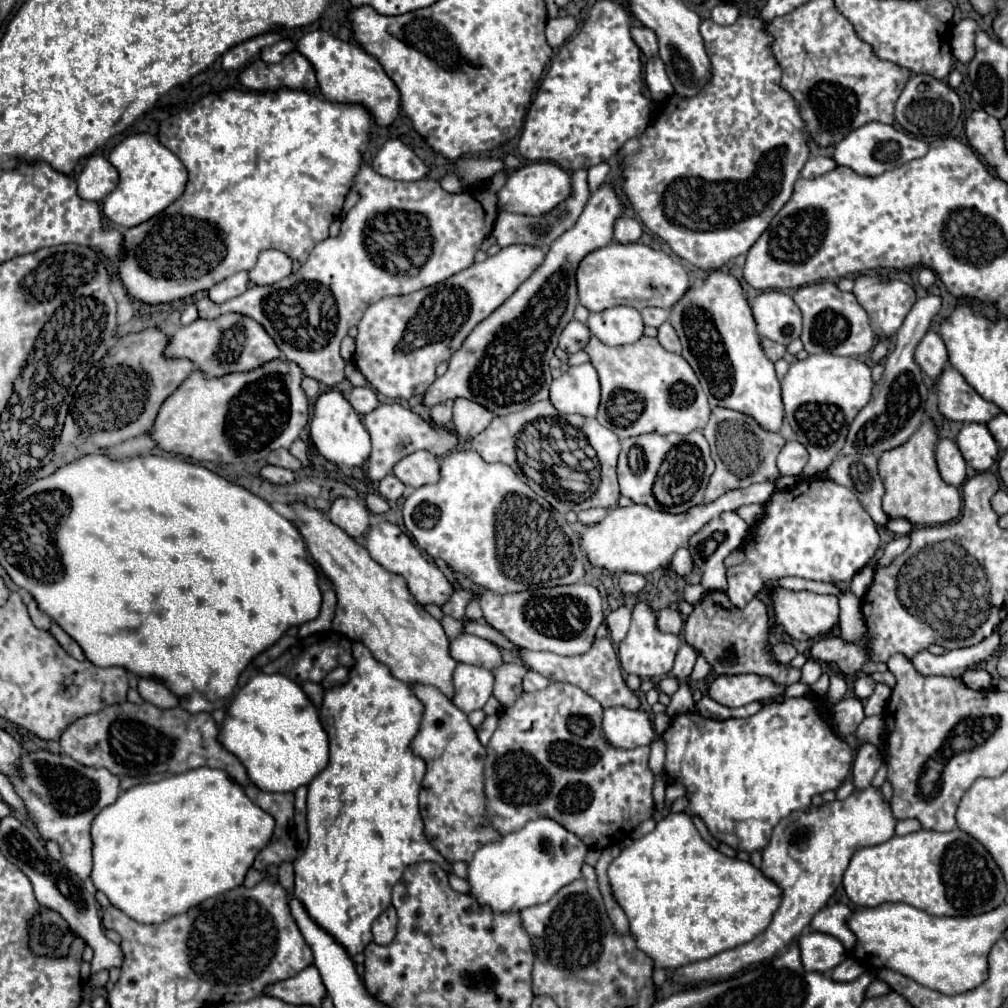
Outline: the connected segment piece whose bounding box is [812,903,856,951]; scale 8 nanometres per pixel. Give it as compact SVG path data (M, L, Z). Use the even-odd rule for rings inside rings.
M842 903L824 907L820 913L814 915L812 927L816 931L838 937L842 941L842 945L848 951L852 951L852 947L856 947L856 935L852 935L852 931L848 931L848 915L852 915L852 911Z

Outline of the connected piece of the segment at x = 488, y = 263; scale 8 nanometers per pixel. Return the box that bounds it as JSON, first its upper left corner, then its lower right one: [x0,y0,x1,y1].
[354,245,544,401]

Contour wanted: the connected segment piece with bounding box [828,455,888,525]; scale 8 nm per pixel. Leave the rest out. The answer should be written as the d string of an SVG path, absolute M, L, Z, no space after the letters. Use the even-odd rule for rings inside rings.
M844 455L828 467L828 477L848 487L878 525L886 525L888 515L882 511L884 487L878 477L876 461L876 455Z

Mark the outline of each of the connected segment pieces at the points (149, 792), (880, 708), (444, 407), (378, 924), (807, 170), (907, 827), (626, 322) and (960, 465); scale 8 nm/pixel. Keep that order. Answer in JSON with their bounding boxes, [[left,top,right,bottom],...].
[[90,767,274,925],[864,683,890,717],[430,399,454,427],[372,907,396,945],[800,157,836,179],[896,819,922,835],[588,307,644,345],[936,439,966,487]]

